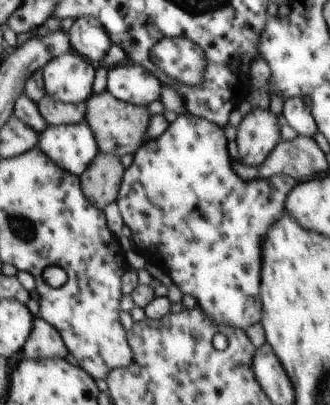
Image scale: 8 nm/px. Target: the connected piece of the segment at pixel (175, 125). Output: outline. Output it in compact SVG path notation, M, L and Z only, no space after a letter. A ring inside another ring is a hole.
M191 113L179 115L174 122L170 122L167 130L156 139L146 140L143 146L138 148L134 154L133 162L129 168L125 169L122 176L118 197L116 198L124 224L132 232L131 240L134 248L139 253L145 255L149 261L160 265L164 272L169 274L174 284L181 292L193 296L197 306L204 310L207 316L210 316L216 323L229 325L234 329L246 330L251 324L259 323L262 313L262 302L260 299L260 282L262 269L262 244L268 230L284 215L286 212L285 199L289 191L294 187L295 180L286 174L272 176L271 178L257 177L245 181L233 171L231 167L232 158L227 153L227 138L225 137L224 127L212 123L207 119L196 117Z

